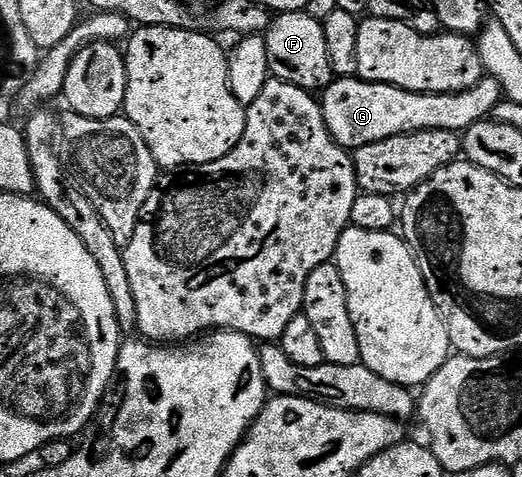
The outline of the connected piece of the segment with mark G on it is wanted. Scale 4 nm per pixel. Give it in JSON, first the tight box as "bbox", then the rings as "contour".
{"bbox":[322,77,502,149],"contour":[[[359,77],[337,78],[322,92],[324,120],[334,137],[334,141],[345,149],[355,149],[362,145],[370,145],[374,141],[388,141],[390,137],[398,137],[415,131],[454,131],[463,133],[476,123],[483,123],[491,116],[493,109],[502,101],[502,92],[498,81],[491,77],[480,79],[469,91],[450,93],[414,93],[406,89],[398,89],[389,83],[368,83]]]}

